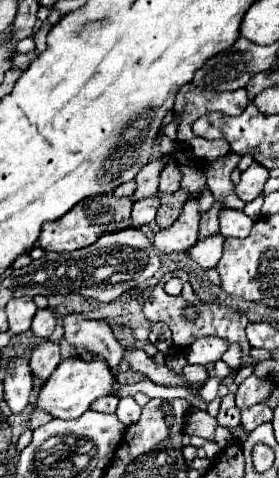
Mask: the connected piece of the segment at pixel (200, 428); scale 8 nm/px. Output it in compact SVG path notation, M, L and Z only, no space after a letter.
M190 408L190 412L186 414L186 420L184 420L186 434L194 434L194 436L200 436L200 438L206 438L212 442L214 442L216 426L218 426L216 418L204 410L198 410L198 408Z

